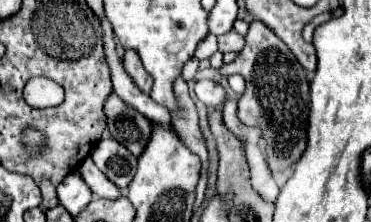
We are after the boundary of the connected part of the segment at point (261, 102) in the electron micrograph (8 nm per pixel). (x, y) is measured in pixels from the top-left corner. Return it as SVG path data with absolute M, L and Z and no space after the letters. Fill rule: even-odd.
M252 21L246 33L246 45L234 63L222 65L220 75L238 73L250 85L250 113L238 113L240 121L262 129L264 153L272 173L284 173L306 151L306 131L310 115L310 85L304 69L292 51L264 23Z

